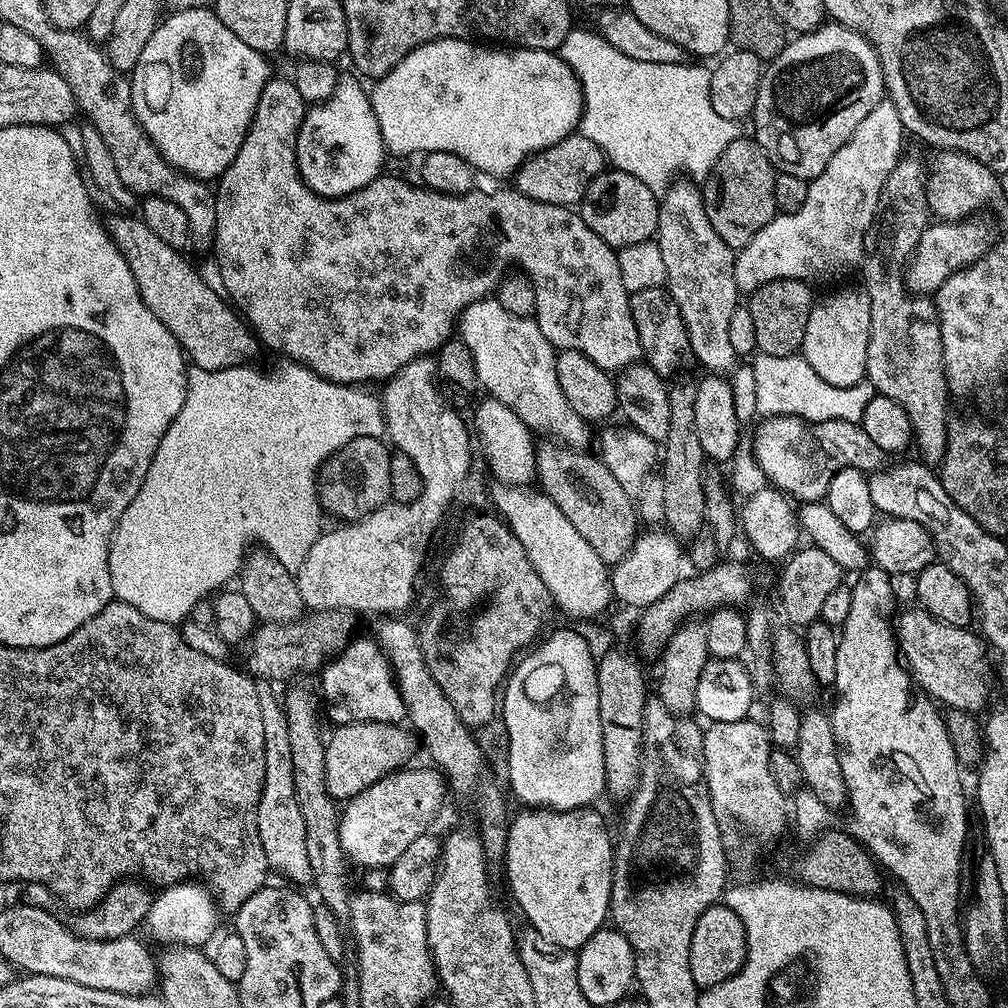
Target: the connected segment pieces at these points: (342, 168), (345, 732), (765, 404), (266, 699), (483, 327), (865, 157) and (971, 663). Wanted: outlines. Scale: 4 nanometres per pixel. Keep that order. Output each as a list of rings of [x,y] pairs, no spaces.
[[[352,76],[337,79],[334,94],[321,104],[311,105],[298,124],[296,167],[305,186],[319,196],[348,196],[382,172],[380,163],[386,157],[382,130],[378,130],[369,93]]]
[[[358,722],[357,724],[335,725],[331,729],[333,731],[332,737],[329,735],[324,745],[326,786],[328,792],[332,795],[332,799],[337,802],[347,802],[358,793],[374,786],[374,782],[378,782],[383,776],[391,776],[397,770],[403,769],[411,761],[408,759],[415,754],[416,744],[418,748],[417,737],[407,727],[405,728],[400,724],[387,724],[386,722]]]
[[[760,352],[753,357],[751,365],[756,381],[757,410],[762,416],[794,416],[811,424],[832,420],[861,423],[867,403],[878,394],[866,378],[854,387],[832,386],[800,354],[780,356]]]
[[[265,678],[256,680],[255,689],[259,699],[265,744],[265,774],[260,804],[258,806],[258,833],[260,833],[260,841],[262,841],[262,848],[264,848],[269,869],[273,873],[278,872],[282,874],[284,877],[290,879],[287,881],[295,885],[304,886],[300,884],[309,885],[313,878],[313,871],[309,864],[309,855],[306,854],[306,822],[303,821],[301,806],[298,805],[298,798],[294,789],[294,770],[291,761],[289,723],[286,722],[283,703],[279,698],[278,692],[276,696],[274,688],[273,681]]]
[[[485,298],[466,306],[458,317],[458,339],[470,350],[474,358],[474,370],[479,387],[485,388],[491,399],[502,402],[502,406],[510,406],[514,414],[525,426],[532,429],[533,433],[548,432],[549,437],[555,438],[559,443],[568,448],[581,450],[593,443],[594,432],[590,429],[589,421],[583,420],[566,402],[566,394],[562,394],[562,386],[558,386],[558,372],[556,370],[557,349],[542,334],[542,330],[531,316],[519,316],[506,310],[494,298]]]
[[[882,99],[862,122],[858,122],[858,130],[850,134],[850,138],[826,162],[826,170],[818,174],[810,181],[806,202],[793,212],[777,214],[774,219],[750,242],[746,242],[744,248],[739,249],[734,256],[734,282],[741,293],[751,294],[762,287],[766,282],[775,280],[832,280],[835,276],[844,276],[861,267],[864,258],[864,239],[872,225],[872,219],[876,216],[876,207],[880,205],[882,186],[886,186],[886,178],[894,170],[897,160],[901,159],[905,151],[904,140],[906,133],[902,126],[902,118],[898,118],[898,110],[894,110],[894,102],[890,99]]]
[[[919,606],[906,609],[900,617],[895,617],[894,620],[897,649],[909,673],[916,679],[916,685],[926,695],[932,697],[933,701],[939,702],[941,705],[980,714],[980,711],[982,711],[981,713],[985,711],[984,703],[988,700],[987,656],[990,656],[990,648],[975,631],[973,631],[974,633],[972,631],[971,627],[950,626],[950,622],[942,622],[938,618],[934,618],[925,608]]]

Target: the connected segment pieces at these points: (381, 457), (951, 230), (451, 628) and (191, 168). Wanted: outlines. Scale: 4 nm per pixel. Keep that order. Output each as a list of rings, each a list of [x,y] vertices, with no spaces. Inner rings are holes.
[[[359,436],[339,448],[320,467],[318,491],[321,509],[327,515],[329,512],[330,515],[337,516],[337,521],[351,522],[369,516],[374,510],[389,503],[394,492],[390,478],[391,456],[389,445],[380,438]]]
[[[984,214],[965,216],[963,220],[941,220],[929,223],[916,249],[904,269],[904,279],[919,295],[931,297],[959,268],[968,268],[975,260],[981,260],[998,239],[998,228],[995,223],[984,217]]]
[[[472,516],[461,526],[456,536],[456,545],[440,564],[440,588],[444,591],[444,597],[418,624],[422,654],[426,666],[432,671],[434,682],[438,682],[446,698],[450,698],[462,722],[473,730],[490,723],[495,712],[497,715],[498,693],[514,661],[541,635],[540,627],[550,609],[546,586],[534,570],[530,558],[526,558],[522,542],[514,538],[503,520],[492,516]]]
[[[211,7],[181,8],[168,15],[165,15],[161,19],[159,26],[154,30],[154,34],[150,34],[150,42],[146,42],[146,50],[142,50],[138,62],[132,67],[130,79],[132,81],[132,105],[134,106],[134,114],[136,115],[136,120],[140,123],[140,129],[148,135],[148,139],[151,140],[152,145],[160,151],[160,157],[163,160],[168,162],[170,166],[174,166],[178,171],[192,176],[195,180],[212,182],[223,174],[230,166],[230,162],[234,162],[234,158],[246,138],[248,127],[251,126],[252,119],[256,113],[258,98],[262,94],[265,86],[268,85],[270,79],[268,64],[264,61],[267,59],[265,53],[246,46],[246,42],[242,42],[242,38],[238,38],[238,34],[234,34],[234,30],[227,28],[218,19],[215,11]]]

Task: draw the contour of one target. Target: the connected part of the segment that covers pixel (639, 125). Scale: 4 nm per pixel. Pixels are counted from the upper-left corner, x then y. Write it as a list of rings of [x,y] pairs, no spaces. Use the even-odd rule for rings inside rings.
[[[580,26],[573,27],[572,31],[566,34],[566,38],[558,49],[558,55],[572,67],[574,74],[580,79],[580,90],[584,95],[584,113],[580,115],[579,135],[590,138],[590,142],[594,142],[595,146],[600,147],[604,151],[607,163],[615,171],[634,174],[634,178],[638,178],[638,182],[646,182],[646,186],[650,186],[652,192],[663,193],[677,179],[675,176],[679,172],[685,172],[688,175],[685,177],[691,178],[696,182],[707,180],[710,170],[714,166],[714,162],[718,162],[722,150],[726,150],[726,146],[730,146],[730,142],[741,139],[741,121],[722,118],[715,112],[714,106],[710,106],[710,78],[712,73],[707,67],[704,69],[700,65],[703,63],[663,64],[662,62],[634,62],[634,58],[626,58],[626,54],[622,54],[622,50],[614,50],[614,46],[610,46],[610,42],[606,42],[599,31],[592,30],[592,32],[587,32],[586,29],[580,28]]]

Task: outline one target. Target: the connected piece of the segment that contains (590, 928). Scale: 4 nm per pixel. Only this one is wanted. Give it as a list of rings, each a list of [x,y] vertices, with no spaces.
[[[595,807],[575,808],[574,810],[566,810],[565,812],[553,812],[550,808],[533,808],[531,810],[520,810],[520,812],[511,817],[508,826],[508,848],[504,852],[502,861],[503,867],[508,867],[508,888],[512,891],[512,896],[516,899],[518,907],[524,911],[524,916],[528,919],[527,923],[538,934],[542,934],[542,938],[546,938],[546,942],[554,942],[554,946],[562,946],[563,948],[571,948],[579,950],[589,938],[594,935],[598,929],[605,927],[606,921],[610,916],[610,905],[612,903],[612,858],[614,855],[614,840],[610,835],[608,837],[608,828],[604,825],[602,817],[596,813]]]

